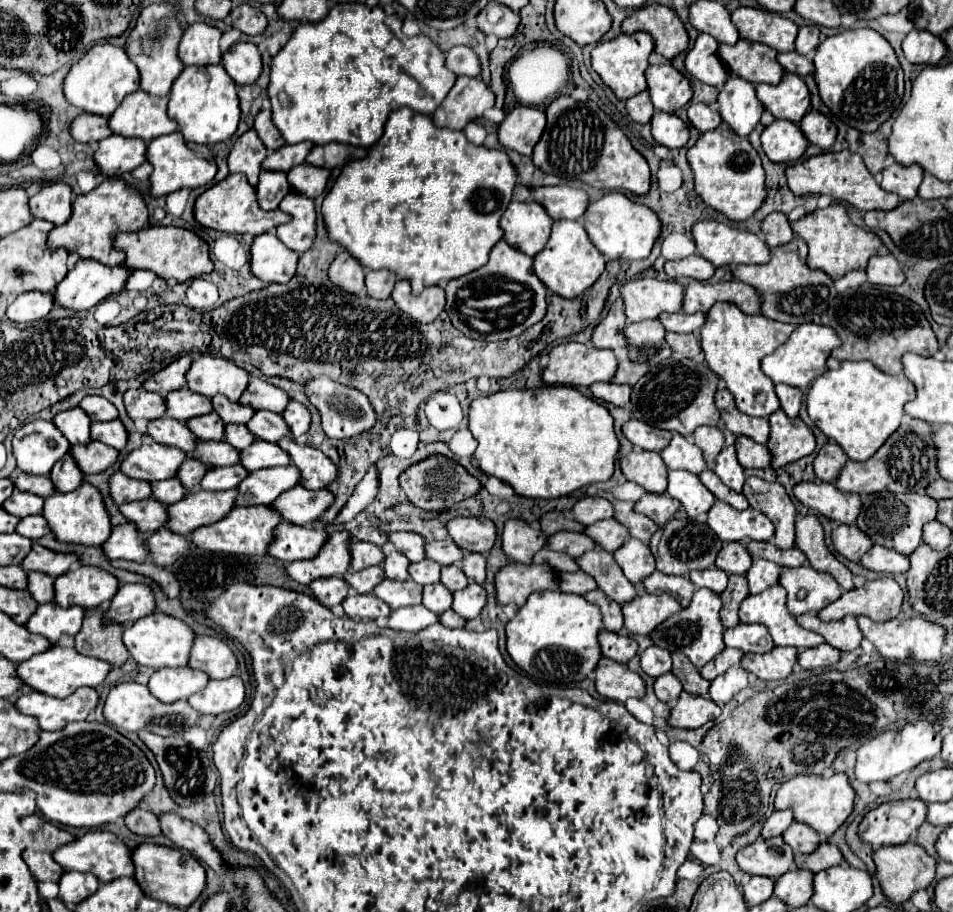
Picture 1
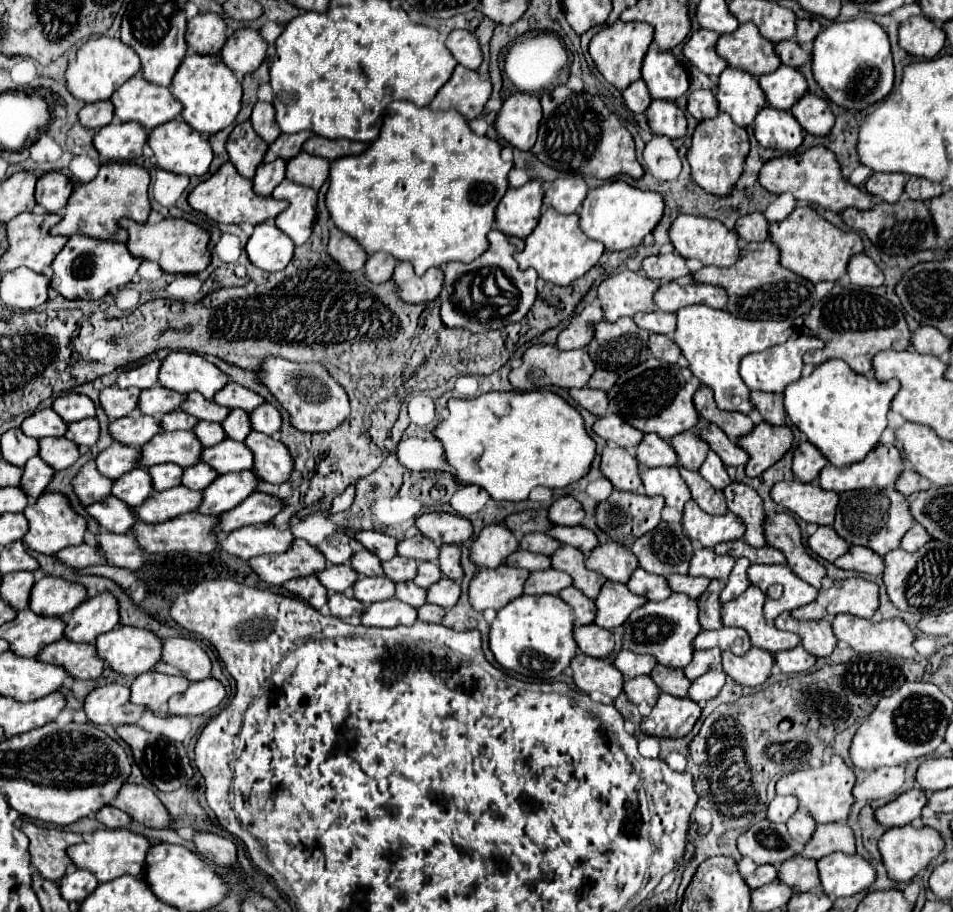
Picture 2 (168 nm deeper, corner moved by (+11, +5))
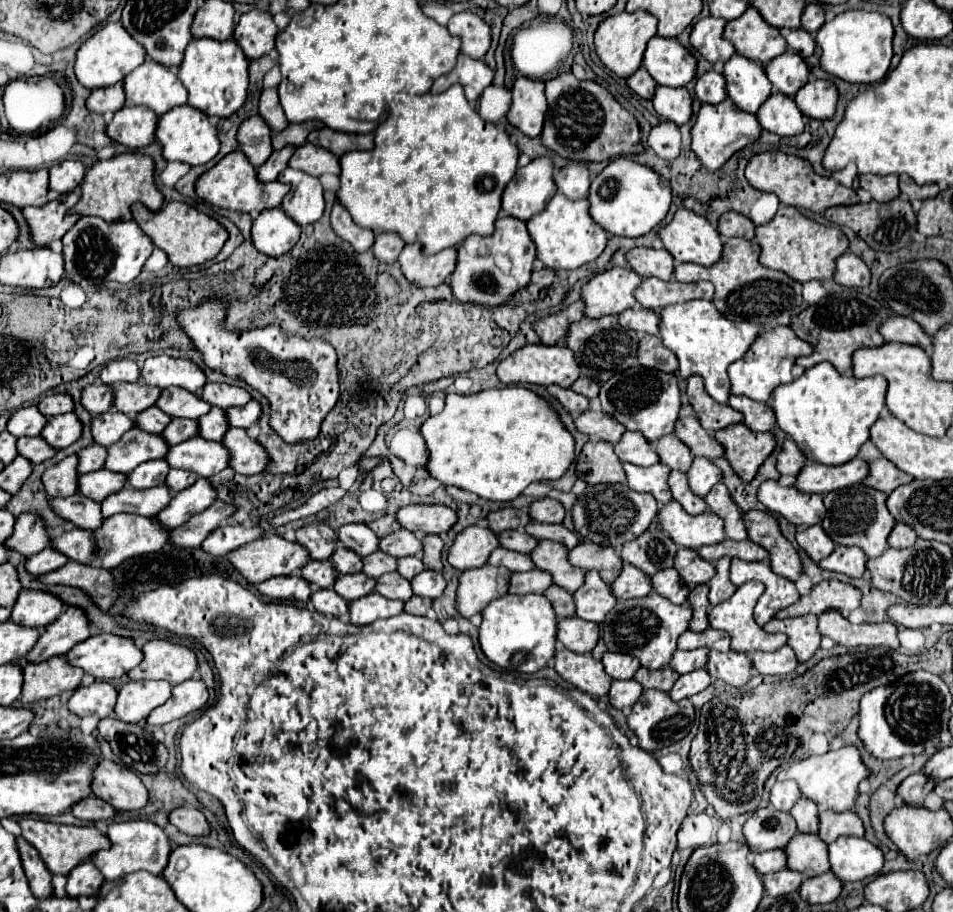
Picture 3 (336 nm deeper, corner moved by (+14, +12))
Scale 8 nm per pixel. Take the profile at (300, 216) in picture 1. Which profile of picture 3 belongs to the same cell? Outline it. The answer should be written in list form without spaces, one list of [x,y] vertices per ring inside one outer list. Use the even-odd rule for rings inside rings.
[[[286,168],[278,180],[292,186],[292,190],[282,200],[282,210],[292,220],[296,220],[300,226],[308,226],[322,216],[324,194],[318,178],[294,168]]]

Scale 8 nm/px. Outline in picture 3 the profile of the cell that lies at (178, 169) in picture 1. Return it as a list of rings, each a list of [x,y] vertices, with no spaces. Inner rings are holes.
[[[188,104],[176,106],[170,112],[160,116],[158,128],[156,128],[156,138],[164,148],[164,158],[166,160],[186,162],[190,166],[200,166],[200,164],[210,162],[220,150],[220,140],[218,140],[216,126],[210,124],[208,116],[202,110],[194,110]]]

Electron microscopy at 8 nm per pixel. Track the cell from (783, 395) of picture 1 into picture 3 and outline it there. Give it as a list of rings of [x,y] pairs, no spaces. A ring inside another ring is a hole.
[[[730,396],[728,404],[744,414],[744,424],[752,432],[768,432],[774,426],[774,412],[768,404],[750,402],[750,398],[734,398]]]

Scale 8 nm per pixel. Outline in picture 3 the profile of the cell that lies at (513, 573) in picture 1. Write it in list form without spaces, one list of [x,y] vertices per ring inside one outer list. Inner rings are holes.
[[[490,564],[462,572],[456,590],[458,614],[464,618],[480,614],[488,602],[502,598],[508,592],[508,580],[510,572]]]

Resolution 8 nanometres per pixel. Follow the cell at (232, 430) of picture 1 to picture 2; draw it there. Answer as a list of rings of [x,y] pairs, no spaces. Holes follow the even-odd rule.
[[[199,421],[197,427],[193,429],[193,433],[197,433],[197,439],[201,439],[201,443],[205,447],[217,445],[225,439],[225,431],[219,423],[211,423],[211,421]]]

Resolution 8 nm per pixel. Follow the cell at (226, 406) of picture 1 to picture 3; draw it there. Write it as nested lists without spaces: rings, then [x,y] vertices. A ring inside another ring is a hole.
[[[178,388],[162,390],[156,406],[164,414],[170,414],[172,418],[190,418],[190,420],[198,420],[202,414],[210,412],[210,408],[212,408],[208,402],[204,402],[196,394],[190,394],[186,390],[178,390]]]

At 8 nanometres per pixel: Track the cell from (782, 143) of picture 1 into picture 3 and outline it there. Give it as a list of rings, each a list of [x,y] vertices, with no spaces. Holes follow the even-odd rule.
[[[774,92],[758,110],[758,120],[764,130],[794,136],[804,130],[804,114],[798,110],[796,102],[780,92]]]

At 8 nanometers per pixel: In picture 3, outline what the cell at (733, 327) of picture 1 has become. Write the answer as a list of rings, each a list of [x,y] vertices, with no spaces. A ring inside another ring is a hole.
[[[690,300],[684,304],[672,304],[660,310],[660,338],[662,344],[672,350],[680,362],[680,372],[684,378],[698,374],[704,378],[706,392],[716,402],[728,402],[730,396],[730,378],[726,368],[740,360],[756,334],[760,334],[766,326],[758,326],[752,322],[732,322],[726,320],[712,302],[708,300]]]

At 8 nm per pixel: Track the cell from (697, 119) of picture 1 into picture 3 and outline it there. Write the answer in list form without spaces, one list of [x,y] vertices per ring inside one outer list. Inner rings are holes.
[[[710,70],[704,76],[700,76],[694,90],[696,90],[696,96],[700,98],[700,102],[710,102],[710,104],[718,104],[728,96],[726,78],[718,70]]]

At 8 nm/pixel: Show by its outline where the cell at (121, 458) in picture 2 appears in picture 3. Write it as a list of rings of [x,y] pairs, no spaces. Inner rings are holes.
[[[86,446],[82,448],[78,454],[78,472],[80,474],[86,474],[86,472],[94,472],[94,470],[100,470],[102,468],[102,462],[106,460],[106,448],[102,446]]]

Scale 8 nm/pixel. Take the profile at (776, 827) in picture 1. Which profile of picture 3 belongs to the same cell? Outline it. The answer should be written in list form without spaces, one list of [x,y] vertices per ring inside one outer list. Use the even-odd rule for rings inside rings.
[[[784,780],[784,782],[776,782],[776,786],[770,792],[770,802],[776,810],[790,810],[798,798],[802,796],[798,784],[794,780]]]

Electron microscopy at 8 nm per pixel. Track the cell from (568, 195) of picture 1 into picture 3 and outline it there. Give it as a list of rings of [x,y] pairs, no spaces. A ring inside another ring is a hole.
[[[568,164],[568,166],[560,168],[560,170],[556,170],[554,180],[556,180],[558,192],[568,196],[570,200],[586,198],[588,188],[590,188],[588,168],[584,164]]]

